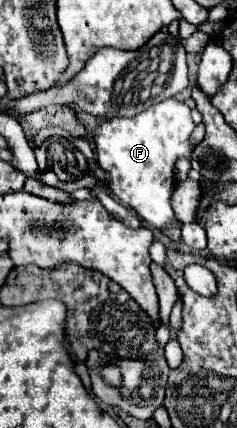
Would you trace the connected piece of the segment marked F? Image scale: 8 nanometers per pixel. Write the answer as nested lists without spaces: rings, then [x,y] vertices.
[[[165,99],[133,119],[113,117],[97,127],[93,137],[97,145],[97,161],[105,173],[109,173],[109,187],[113,195],[127,207],[135,209],[153,229],[163,229],[175,221],[171,209],[171,193],[175,187],[175,161],[179,157],[191,157],[189,135],[195,129],[191,111],[183,101]]]

